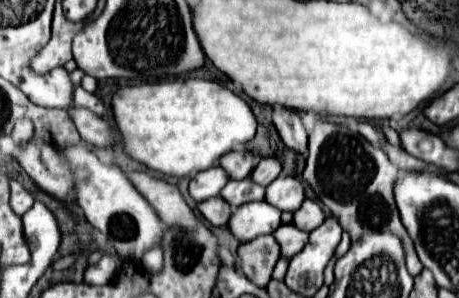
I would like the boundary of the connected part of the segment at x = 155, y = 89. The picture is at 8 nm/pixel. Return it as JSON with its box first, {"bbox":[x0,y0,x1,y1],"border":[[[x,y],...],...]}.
{"bbox":[112,77,256,177],"border":[[[194,77],[122,87],[112,97],[112,115],[116,129],[122,135],[124,153],[134,161],[144,163],[148,169],[174,177],[192,177],[198,171],[214,167],[224,153],[232,151],[232,143],[248,143],[256,135],[254,113],[242,97],[214,81]]]}

